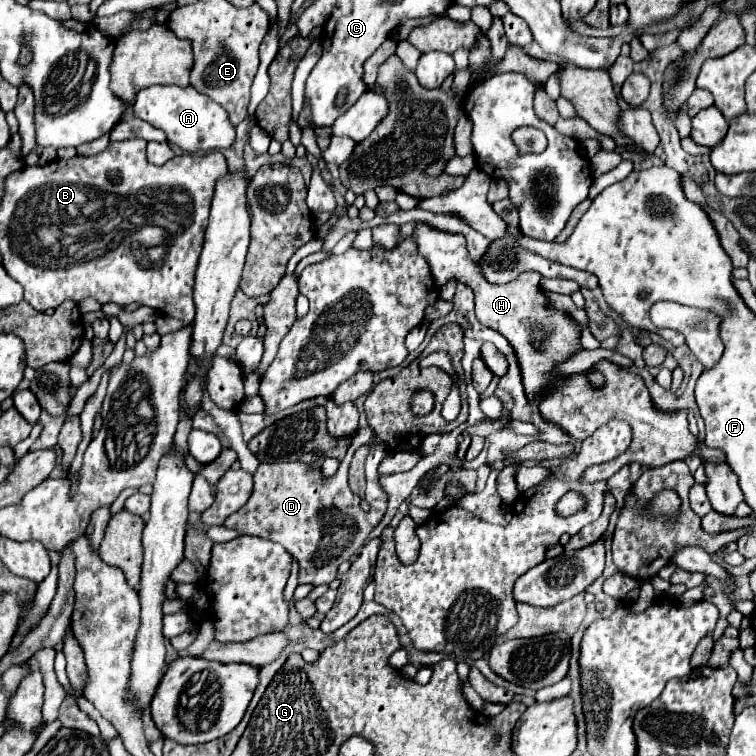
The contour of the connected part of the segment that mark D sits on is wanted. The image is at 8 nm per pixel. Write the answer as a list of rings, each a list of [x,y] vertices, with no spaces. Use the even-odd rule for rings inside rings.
[[[358,428],[356,438],[352,440],[346,458],[340,464],[340,470],[334,476],[324,476],[322,470],[314,470],[310,464],[304,462],[274,462],[274,464],[260,464],[256,474],[254,474],[254,492],[250,500],[228,520],[224,522],[226,528],[232,528],[240,534],[252,534],[252,536],[264,536],[274,542],[280,542],[300,564],[300,574],[298,574],[298,584],[328,584],[336,578],[338,566],[344,560],[350,560],[368,540],[368,534],[372,528],[382,520],[386,512],[386,494],[378,484],[378,464],[382,458],[388,454],[388,448],[376,440],[376,432],[370,428]],[[358,448],[368,448],[368,458],[366,458],[366,492],[362,496],[354,494],[348,484],[348,466],[352,456],[356,454]]]

